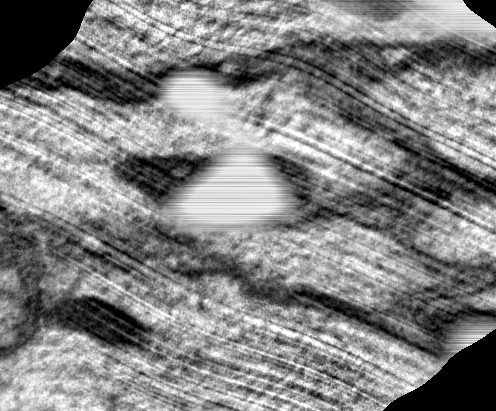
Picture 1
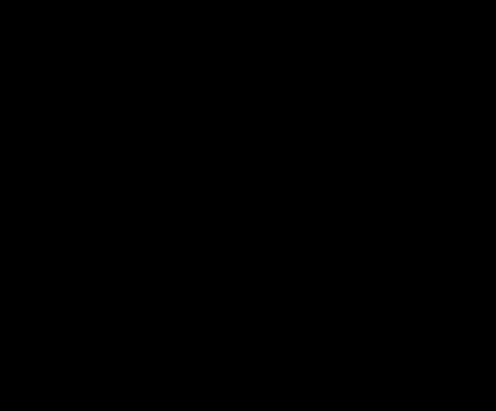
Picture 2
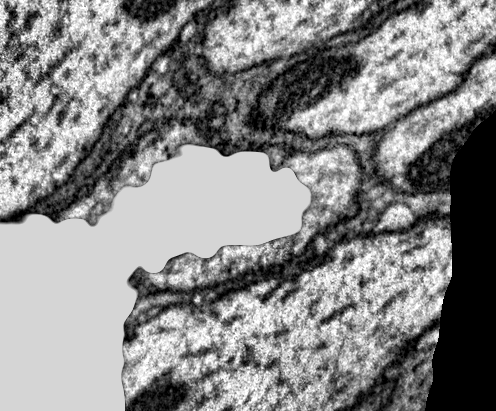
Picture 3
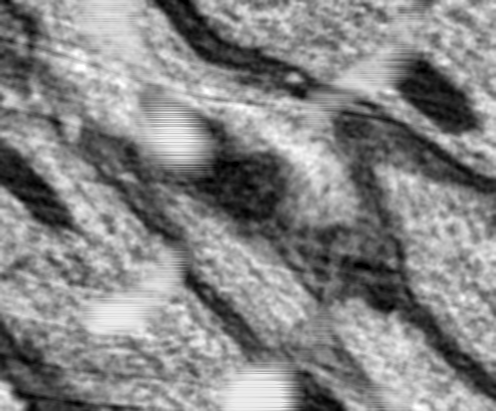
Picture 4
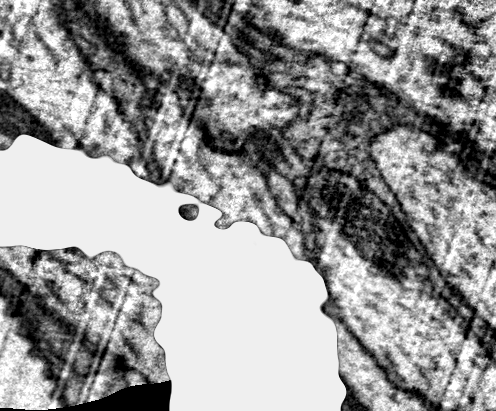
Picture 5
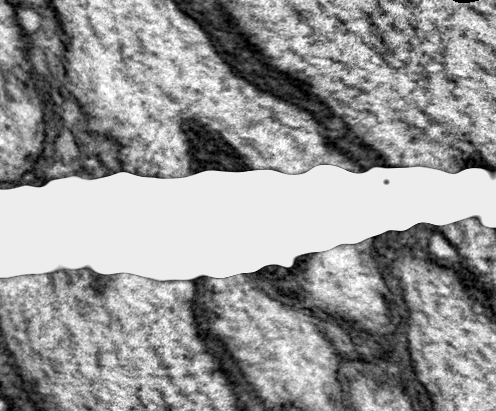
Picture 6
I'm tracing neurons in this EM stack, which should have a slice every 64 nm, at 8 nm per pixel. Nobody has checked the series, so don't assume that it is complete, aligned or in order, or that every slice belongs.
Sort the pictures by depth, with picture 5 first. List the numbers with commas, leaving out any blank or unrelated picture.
5, 3, 4, 1, 6

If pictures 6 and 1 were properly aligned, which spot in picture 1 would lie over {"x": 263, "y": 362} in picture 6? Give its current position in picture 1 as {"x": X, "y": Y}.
{"x": 354, "y": 285}

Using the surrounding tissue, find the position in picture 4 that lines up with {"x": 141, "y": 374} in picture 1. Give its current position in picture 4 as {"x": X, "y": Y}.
{"x": 50, "y": 261}

